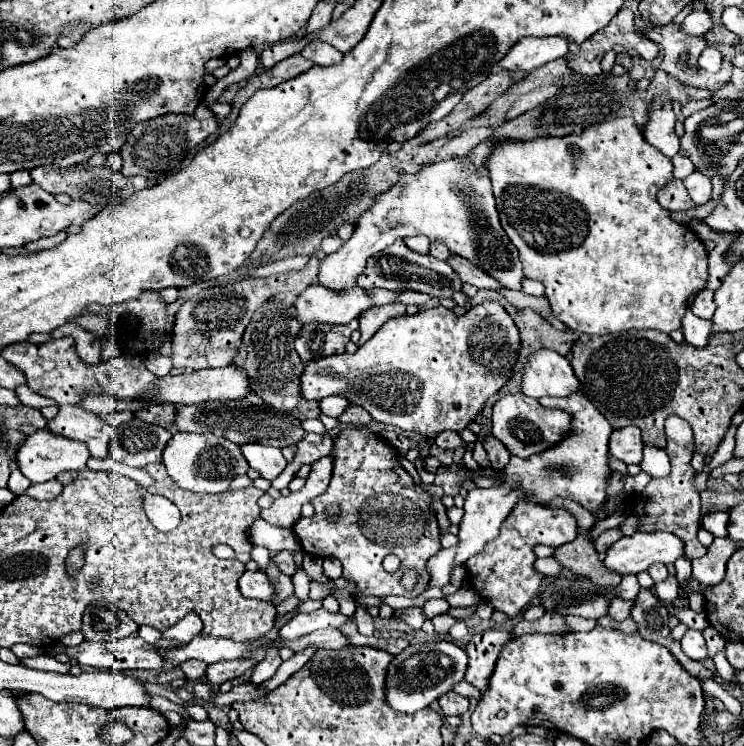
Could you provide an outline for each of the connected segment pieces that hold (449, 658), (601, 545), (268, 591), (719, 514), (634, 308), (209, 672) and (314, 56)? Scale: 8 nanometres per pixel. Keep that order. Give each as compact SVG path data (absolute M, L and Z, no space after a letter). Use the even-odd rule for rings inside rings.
M424 641L424 643L412 643L402 653L394 655L392 663L388 665L386 673L386 701L392 711L398 713L416 713L418 709L426 709L432 701L440 699L440 695L448 693L458 681L464 679L464 671L468 665L468 655L462 647L458 647L452 641Z
M608 529L608 531L604 531L604 533L594 541L594 547L596 547L598 555L604 555L604 553L606 553L606 549L608 549L614 541L618 541L620 537L622 537L620 529Z
M246 571L240 577L240 593L244 597L252 597L252 599L262 599L262 601L272 601L272 587L270 581L266 577L264 571Z
M710 511L702 517L702 527L710 531L714 537L726 537L726 525L728 525L728 513L726 511Z
M632 117L610 119L600 125L592 125L580 133L570 133L568 137L538 137L532 141L504 141L504 145L496 145L496 149L492 149L492 157L488 157L488 173L490 173L492 187L494 187L500 223L520 253L524 275L544 285L544 295L552 305L554 315L568 329L572 329L574 333L590 333L590 335L606 335L606 333L618 333L618 331L630 331L630 329L658 329L658 331L670 333L682 325L682 315L688 307L690 295L702 291L706 285L708 255L698 235L690 227L676 223L670 217L670 211L666 211L656 201L658 189L672 179L672 163L666 155L662 155L656 147L652 147L644 139L640 127L634 123Z
M242 659L220 661L220 663L214 663L214 665L208 665L208 669L206 669L206 681L212 687L220 687L226 681L240 679L252 667L254 667L252 661L242 661Z
M314 39L314 41L310 41L304 49L302 49L302 57L306 57L308 61L312 61L314 65L336 65L336 63L340 63L342 61L342 53L336 49L336 47L332 47L332 45L328 45L328 43L324 43L324 41L320 41L320 39Z

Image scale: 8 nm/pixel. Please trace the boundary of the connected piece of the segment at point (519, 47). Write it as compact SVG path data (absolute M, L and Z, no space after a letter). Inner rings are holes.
M526 37L520 39L498 65L506 71L532 71L566 53L568 41L564 37Z

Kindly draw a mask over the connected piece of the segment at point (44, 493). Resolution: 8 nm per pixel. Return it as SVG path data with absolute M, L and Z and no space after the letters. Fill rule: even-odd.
M52 479L52 481L46 481L46 483L32 485L32 487L26 491L26 495L34 497L34 499L56 499L56 497L60 495L62 487L64 487L64 485L62 485L60 481Z

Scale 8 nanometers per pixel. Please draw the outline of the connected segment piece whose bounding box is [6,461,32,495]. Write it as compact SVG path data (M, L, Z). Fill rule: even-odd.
M14 461L14 469L12 469L12 473L10 473L10 481L8 481L6 489L12 491L14 495L22 495L30 485L32 485L32 481L28 481L28 479L20 473L20 469L18 469L18 465L16 465L16 461Z

